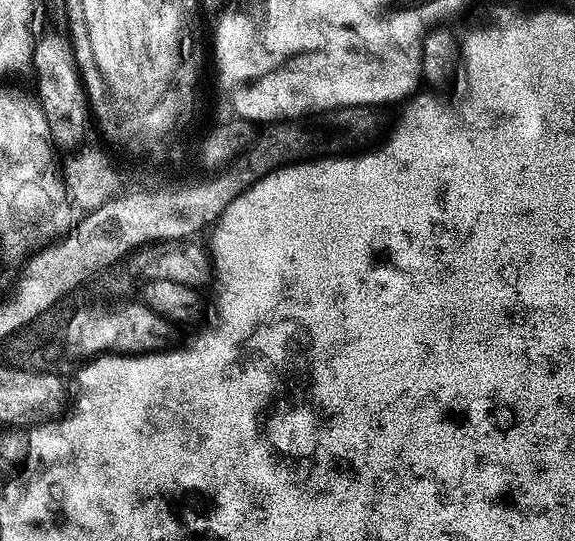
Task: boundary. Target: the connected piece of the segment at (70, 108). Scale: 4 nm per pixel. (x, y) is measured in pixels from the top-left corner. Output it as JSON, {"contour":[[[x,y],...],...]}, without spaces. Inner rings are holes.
{"contour":[[[45,34],[36,39],[31,70],[32,73],[37,73],[35,97],[41,103],[43,116],[47,118],[50,143],[58,151],[73,152],[82,145],[80,142],[85,138],[85,129],[91,125],[90,102],[82,85],[81,73],[77,69],[72,41],[62,34]]]}

